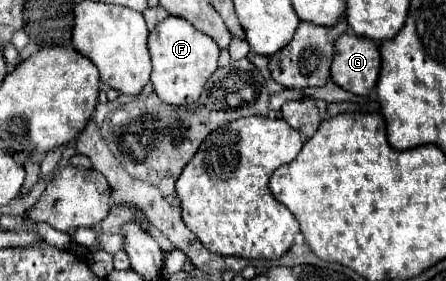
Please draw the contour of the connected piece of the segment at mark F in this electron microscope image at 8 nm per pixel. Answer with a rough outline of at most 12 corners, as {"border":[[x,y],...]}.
{"border":[[181,17],[149,33],[151,83],[169,105],[195,103],[217,43]]}

